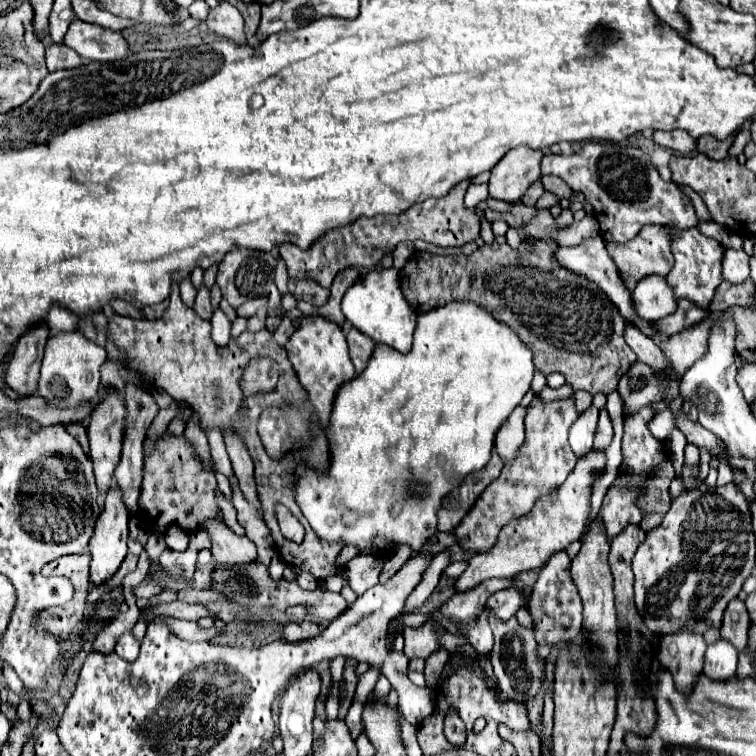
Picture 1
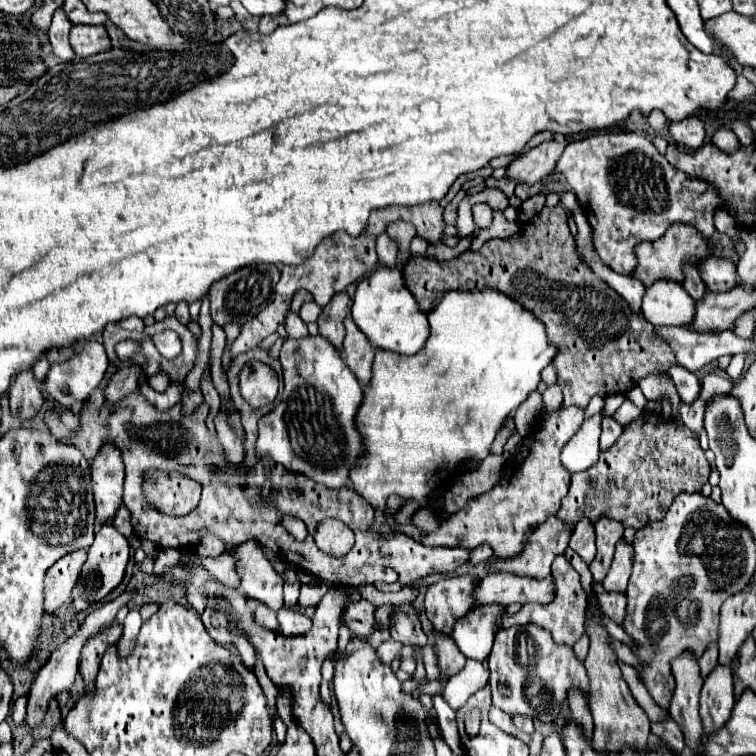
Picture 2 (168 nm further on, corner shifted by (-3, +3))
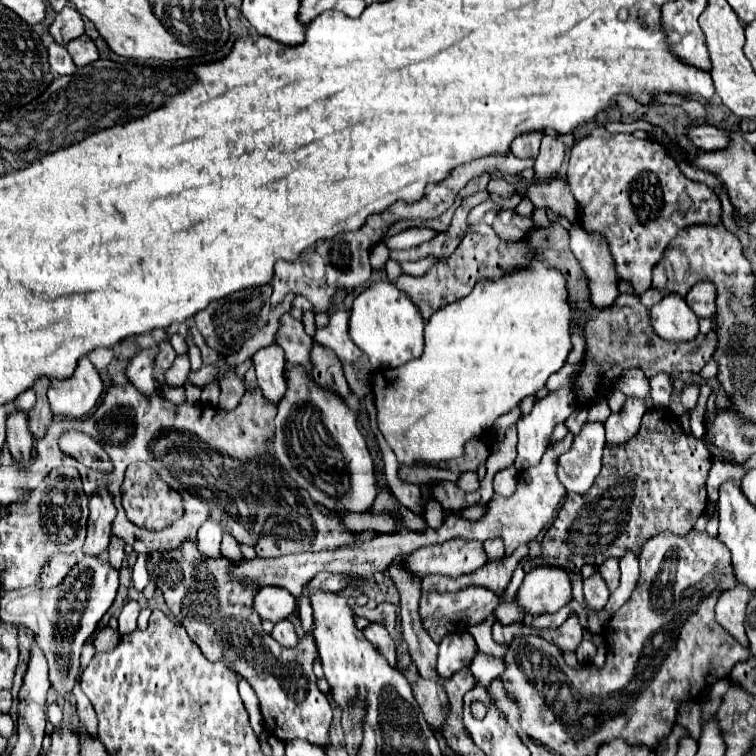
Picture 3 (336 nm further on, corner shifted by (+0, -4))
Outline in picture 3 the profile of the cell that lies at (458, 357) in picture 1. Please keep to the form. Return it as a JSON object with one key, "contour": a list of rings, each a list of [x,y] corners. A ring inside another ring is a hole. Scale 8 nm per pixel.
{"contour":[[[532,260],[528,268],[518,270],[514,274],[510,274],[510,276],[502,276],[498,280],[484,280],[468,296],[456,300],[454,304],[446,304],[444,308],[436,310],[432,314],[432,318],[428,320],[426,328],[424,328],[424,338],[426,338],[424,354],[420,358],[408,362],[408,364],[402,364],[400,368],[376,370],[374,376],[372,376],[372,390],[374,390],[378,430],[382,432],[382,436],[390,444],[390,448],[394,450],[394,454],[398,458],[398,464],[400,466],[436,466],[438,468],[440,462],[450,462],[454,458],[464,456],[464,444],[468,440],[482,438],[490,430],[490,426],[494,424],[496,418],[500,418],[502,414],[516,408],[522,402],[522,398],[534,396],[540,388],[544,388],[548,376],[558,372],[566,364],[566,356],[568,356],[568,352],[572,348],[572,342],[570,342],[570,306],[566,302],[564,276],[556,268],[552,268],[552,266],[544,264],[544,262]]]}

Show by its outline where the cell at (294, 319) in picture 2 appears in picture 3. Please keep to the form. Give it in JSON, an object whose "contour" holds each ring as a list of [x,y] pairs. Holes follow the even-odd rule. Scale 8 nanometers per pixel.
{"contour":[[[289,312],[280,318],[280,326],[276,333],[276,342],[286,352],[286,362],[292,364],[310,364],[310,348],[312,338],[304,330],[301,321],[295,319]]]}

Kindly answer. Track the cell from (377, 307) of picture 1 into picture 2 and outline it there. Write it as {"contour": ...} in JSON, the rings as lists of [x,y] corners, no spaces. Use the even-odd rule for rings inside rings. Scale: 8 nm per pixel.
{"contour":[[[379,267],[371,277],[363,279],[357,285],[351,313],[357,327],[367,335],[371,345],[379,349],[415,355],[429,337],[427,313],[419,309],[413,293],[405,287],[403,275],[397,267]]]}

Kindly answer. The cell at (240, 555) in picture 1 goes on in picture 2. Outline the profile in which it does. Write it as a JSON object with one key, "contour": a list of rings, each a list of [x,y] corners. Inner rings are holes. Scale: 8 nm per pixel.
{"contour":[[[247,541],[241,543],[237,549],[239,559],[239,575],[241,585],[239,589],[255,601],[261,601],[273,611],[279,611],[283,607],[283,579],[273,571],[271,563],[263,557],[263,551],[259,549],[259,543]]]}

